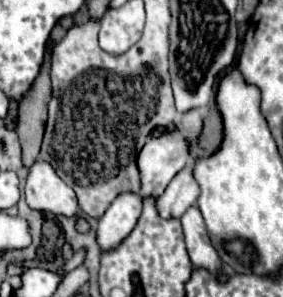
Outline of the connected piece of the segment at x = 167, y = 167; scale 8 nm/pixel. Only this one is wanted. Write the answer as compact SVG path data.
M191 109L189 113L183 115L181 121L175 123L175 127L167 133L163 133L161 137L149 137L147 143L143 145L143 149L139 151L137 157L137 165L139 165L139 173L141 173L141 191L139 197L145 201L147 197L159 197L165 187L171 183L171 179L191 161L189 155L189 145L197 141L197 137L201 135L201 125L203 125L203 115L199 109Z

